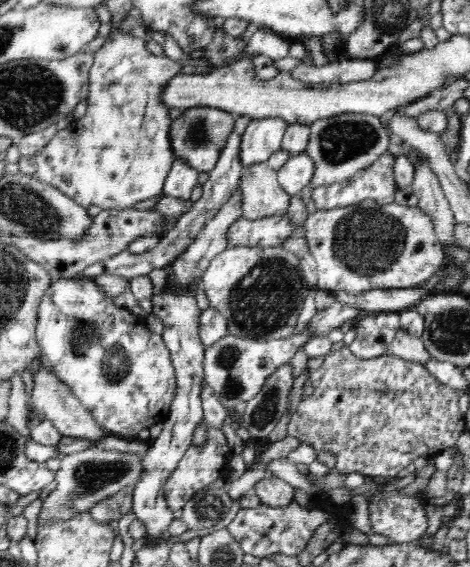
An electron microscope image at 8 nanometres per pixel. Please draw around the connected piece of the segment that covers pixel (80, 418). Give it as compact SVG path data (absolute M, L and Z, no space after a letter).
M44 367L40 368L40 372L32 378L34 386L32 386L32 408L37 414L44 414L46 419L52 421L56 430L63 437L74 437L82 439L90 439L92 447L98 446L99 440L108 433L102 429L92 414L74 397L68 385L59 380L54 372L49 372Z

